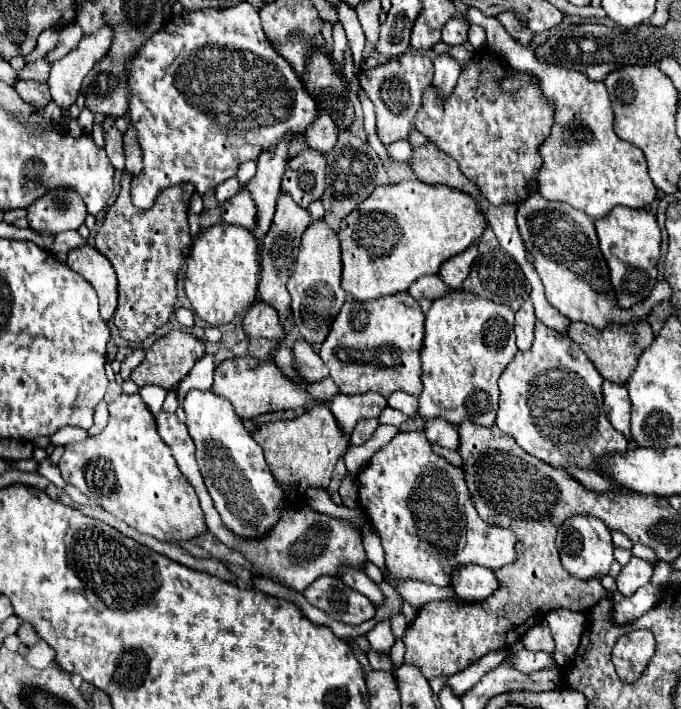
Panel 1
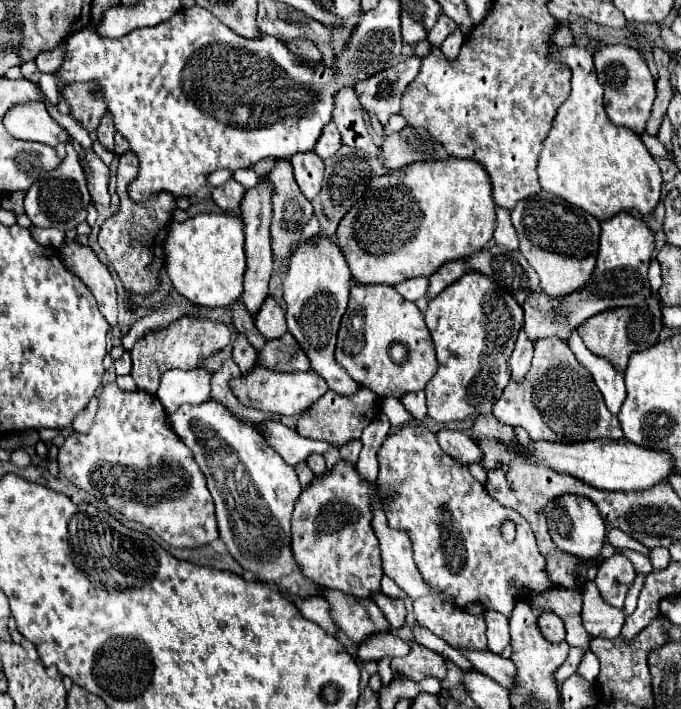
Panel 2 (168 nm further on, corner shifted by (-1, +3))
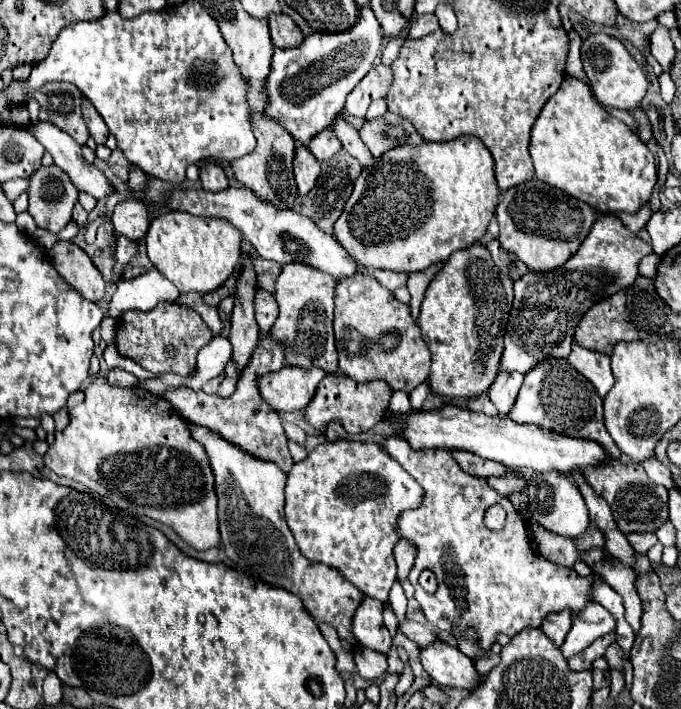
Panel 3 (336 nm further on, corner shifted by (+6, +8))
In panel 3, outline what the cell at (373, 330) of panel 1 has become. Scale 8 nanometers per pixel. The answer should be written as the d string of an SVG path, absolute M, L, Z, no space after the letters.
M356 273L336 285L334 333L340 369L354 381L386 381L392 391L410 393L430 373L430 351L406 303L400 303L374 277Z

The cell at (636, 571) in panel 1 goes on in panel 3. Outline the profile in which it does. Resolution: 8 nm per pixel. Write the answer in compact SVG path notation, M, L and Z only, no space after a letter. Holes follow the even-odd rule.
M390 435L390 437L386 437L386 439L382 441L382 449L384 449L392 459L396 459L396 461L404 467L404 471L410 473L410 475L418 481L418 485L424 489L422 505L416 507L416 509L408 509L408 511L404 511L404 515L398 517L398 537L400 537L400 539L408 539L408 541L416 547L416 561L414 561L414 567L412 567L412 571L410 571L410 575L408 575L408 581L414 585L414 589L416 589L416 601L420 603L420 607L422 607L426 619L428 619L434 627L438 627L438 629L442 629L442 631L452 631L452 627L456 627L456 629L474 627L474 629L478 631L478 635L480 635L480 645L488 651L490 645L496 641L496 633L506 633L508 637L512 637L512 635L516 635L518 631L522 631L524 627L540 627L544 615L548 615L548 613L552 613L552 611L556 613L556 611L570 609L572 613L580 613L588 603L592 603L594 577L592 577L592 575L588 575L588 577L580 577L574 569L560 567L560 565L556 565L556 563L544 559L538 551L534 551L534 549L532 549L532 543L530 543L528 527L526 527L526 523L522 521L520 513L514 509L514 505L512 505L506 497L502 497L500 493L496 493L492 487L488 487L488 483L486 483L484 479L478 479L478 477L472 477L472 475L464 473L464 471L458 467L458 463L452 459L450 451L440 451L440 449L432 449L432 451L428 451L428 449L418 449L418 451L416 451L416 449L410 447L410 443L408 443L406 439L402 439L402 435ZM496 503L502 505L502 507L506 509L506 513L508 513L508 517L506 517L506 527L504 527L502 531L490 531L490 529L484 525L484 521L482 521L482 519L484 519L484 511L486 511L490 505L496 505ZM422 569L430 569L430 571L434 571L436 577L438 577L438 591L436 591L434 595L428 595L428 593L420 587L420 583L418 583L418 577L420 577Z

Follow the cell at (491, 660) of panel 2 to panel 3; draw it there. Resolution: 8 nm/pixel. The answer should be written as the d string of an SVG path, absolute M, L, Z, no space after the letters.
M404 619L402 623L398 623L398 631L402 635L406 635L410 641L414 641L420 649L432 645L438 641L438 635L434 631L430 631L428 627L416 623L416 621L410 621L410 619Z

